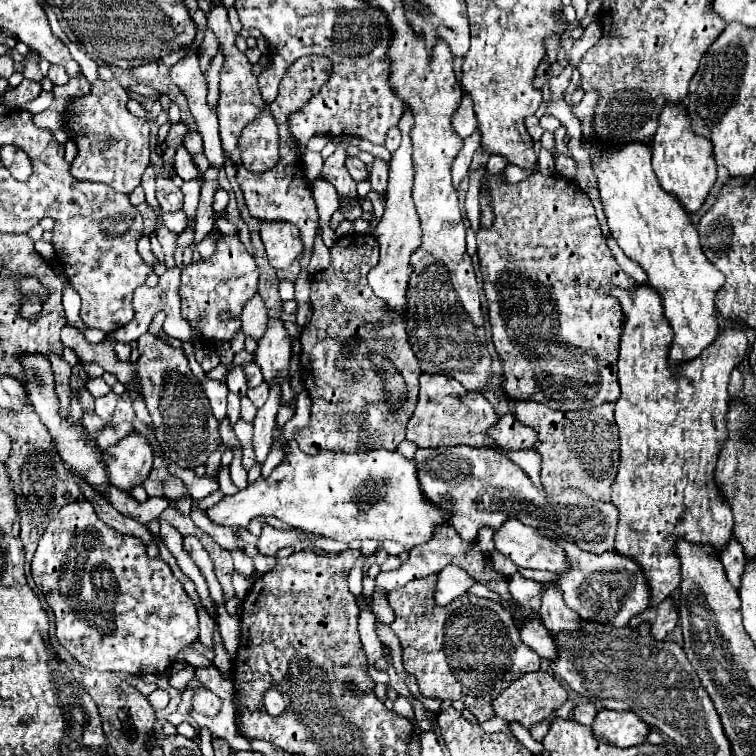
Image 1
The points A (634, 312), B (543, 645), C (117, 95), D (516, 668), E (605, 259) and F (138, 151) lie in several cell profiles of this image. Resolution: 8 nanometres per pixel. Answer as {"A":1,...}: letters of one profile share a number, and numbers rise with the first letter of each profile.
{"A":1,"B":2,"C":3,"D":4,"E":5,"F":3}

